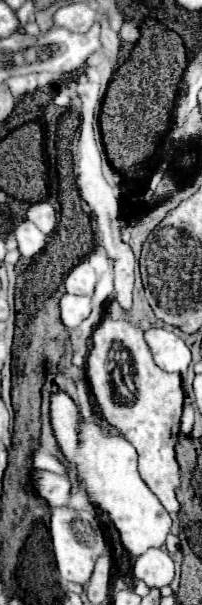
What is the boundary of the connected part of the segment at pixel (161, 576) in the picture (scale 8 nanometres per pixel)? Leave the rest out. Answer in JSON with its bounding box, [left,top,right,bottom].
[132,548,174,588]

